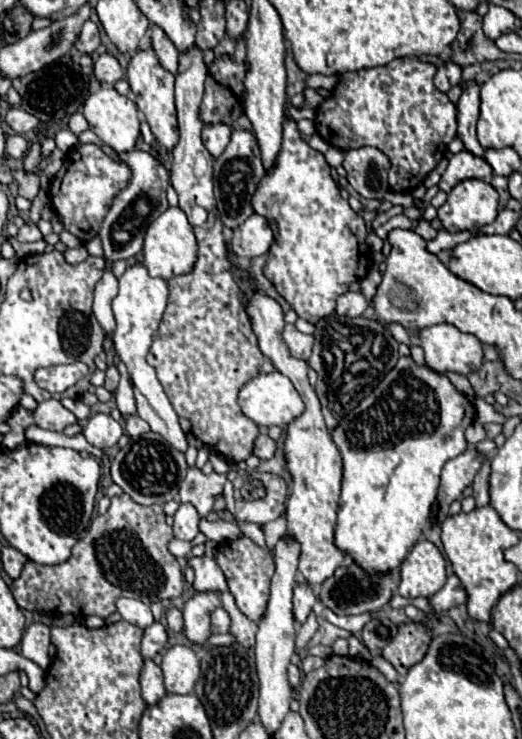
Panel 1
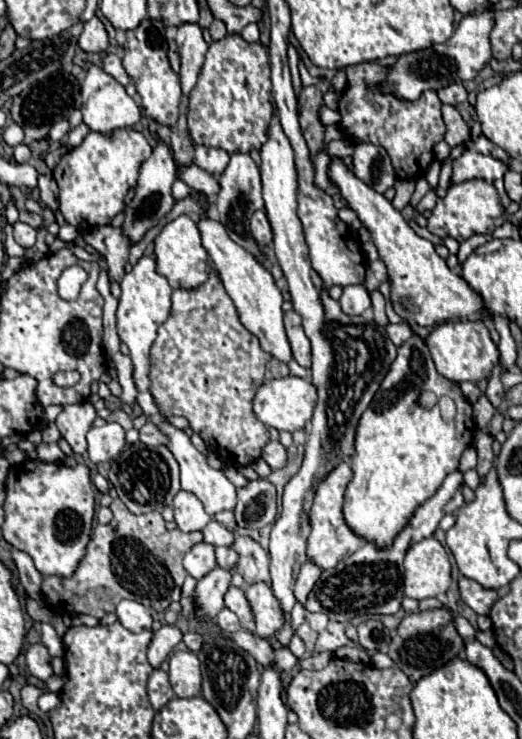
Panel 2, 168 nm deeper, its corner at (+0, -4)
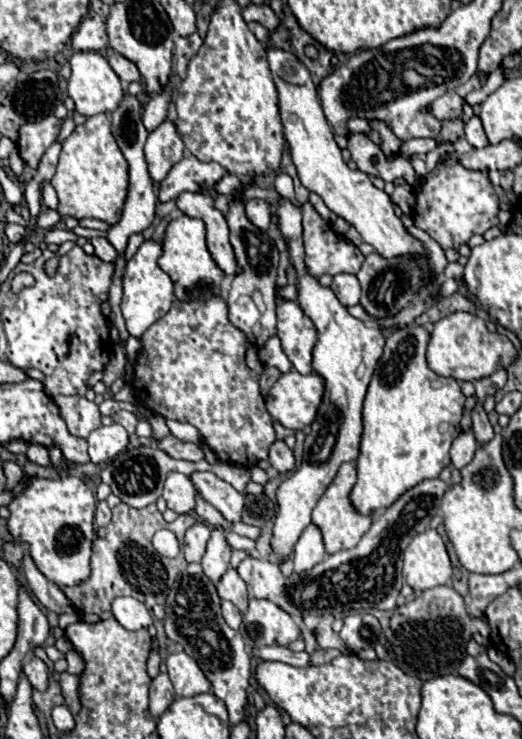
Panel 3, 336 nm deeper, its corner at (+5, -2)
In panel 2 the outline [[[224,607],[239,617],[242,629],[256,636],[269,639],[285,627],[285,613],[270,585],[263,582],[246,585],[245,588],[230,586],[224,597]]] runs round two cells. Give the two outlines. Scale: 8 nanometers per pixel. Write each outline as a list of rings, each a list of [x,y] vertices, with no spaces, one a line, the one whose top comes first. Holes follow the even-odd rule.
[[[263,582],[246,585],[244,592],[253,611],[256,636],[269,639],[285,627],[285,613],[282,613],[281,603],[275,598],[270,585]]]
[[[230,586],[224,597],[224,607],[232,610],[239,617],[242,629],[254,633],[255,619],[249,601],[247,601],[244,588]]]

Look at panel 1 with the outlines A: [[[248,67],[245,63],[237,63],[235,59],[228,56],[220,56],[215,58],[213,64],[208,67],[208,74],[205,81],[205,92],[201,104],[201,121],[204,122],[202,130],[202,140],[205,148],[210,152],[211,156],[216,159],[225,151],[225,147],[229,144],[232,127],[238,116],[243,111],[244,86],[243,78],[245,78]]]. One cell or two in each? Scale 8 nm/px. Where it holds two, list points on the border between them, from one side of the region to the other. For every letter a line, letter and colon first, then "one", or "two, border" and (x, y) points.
A: two, border (204, 123), (223, 122), (232, 126)

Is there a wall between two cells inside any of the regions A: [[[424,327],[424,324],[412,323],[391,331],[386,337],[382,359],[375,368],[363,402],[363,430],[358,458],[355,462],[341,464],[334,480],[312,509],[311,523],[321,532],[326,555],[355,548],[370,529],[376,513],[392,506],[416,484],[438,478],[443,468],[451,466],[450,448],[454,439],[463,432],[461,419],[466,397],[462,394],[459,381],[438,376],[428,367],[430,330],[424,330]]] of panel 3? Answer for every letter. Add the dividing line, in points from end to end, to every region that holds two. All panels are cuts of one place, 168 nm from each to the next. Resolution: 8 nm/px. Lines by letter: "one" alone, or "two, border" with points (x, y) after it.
A: two, border (355, 462), (356, 480), (349, 492), (349, 501), (359, 513), (374, 515)

